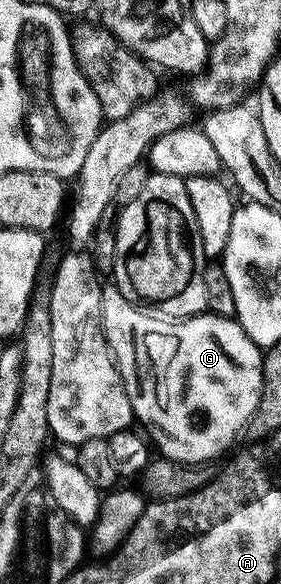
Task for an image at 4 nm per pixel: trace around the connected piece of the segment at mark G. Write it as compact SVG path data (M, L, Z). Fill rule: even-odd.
M106 286L102 290L102 329L106 331L106 342L126 385L135 421L146 427L145 435L157 451L158 448L162 451L159 453L165 459L202 466L207 463L205 460L225 457L231 451L230 443L243 435L260 402L264 355L263 349L248 338L237 319L213 314L163 318L124 298L118 288Z

